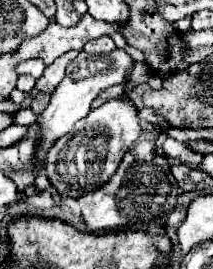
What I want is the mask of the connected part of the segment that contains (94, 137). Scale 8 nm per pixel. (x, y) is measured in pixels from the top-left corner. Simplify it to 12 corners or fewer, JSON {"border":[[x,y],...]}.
{"border":[[133,105],[91,109],[47,151],[61,197],[99,189],[141,135]]}

